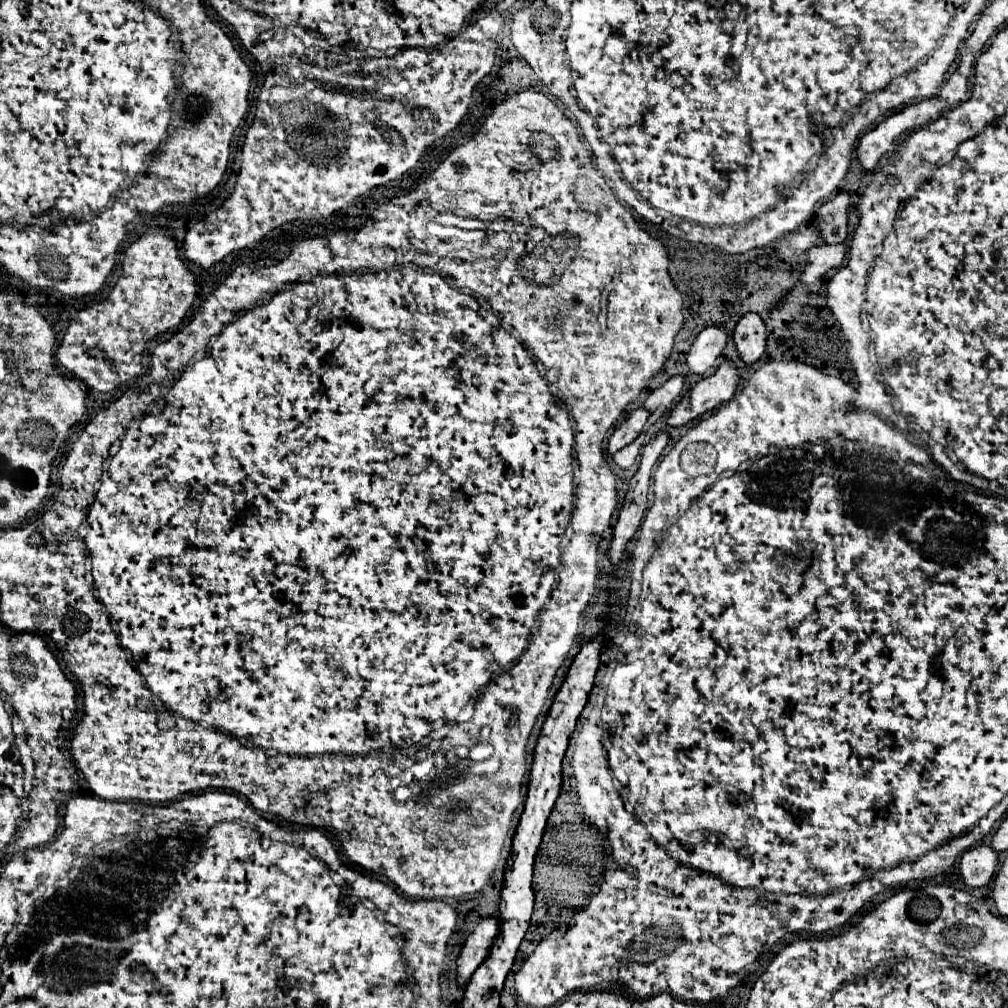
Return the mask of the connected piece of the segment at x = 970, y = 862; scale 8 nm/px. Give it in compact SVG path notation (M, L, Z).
M980 845L962 855L958 869L966 887L978 889L990 883L996 865L998 865L998 853L992 851L988 845Z

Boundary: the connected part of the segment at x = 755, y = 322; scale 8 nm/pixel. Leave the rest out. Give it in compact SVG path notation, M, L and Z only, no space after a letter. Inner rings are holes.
M746 313L734 327L732 337L738 359L742 359L746 365L752 365L762 357L766 349L766 331L762 319L756 313Z

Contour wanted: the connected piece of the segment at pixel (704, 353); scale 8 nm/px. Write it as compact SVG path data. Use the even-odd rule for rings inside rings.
M706 327L694 339L690 351L686 353L686 365L694 375L706 375L712 371L716 359L722 355L722 349L728 341L728 335L720 327Z

